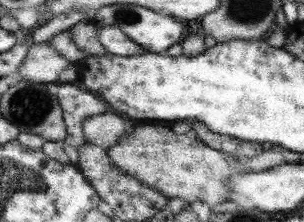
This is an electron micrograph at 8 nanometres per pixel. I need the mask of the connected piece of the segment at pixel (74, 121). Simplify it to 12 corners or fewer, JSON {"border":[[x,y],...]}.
{"border":[[80,84],[57,94],[68,127],[64,150],[73,164],[86,142],[83,120],[101,115],[105,102]]}

